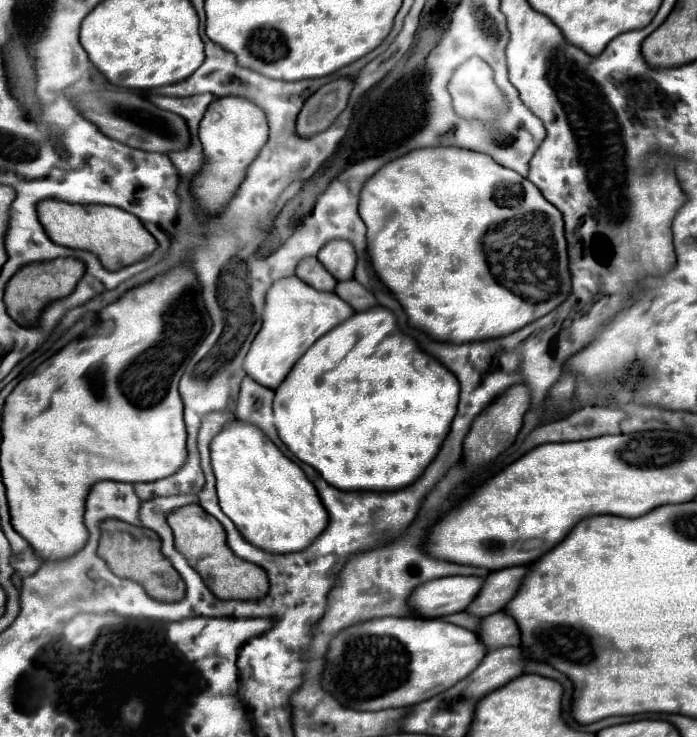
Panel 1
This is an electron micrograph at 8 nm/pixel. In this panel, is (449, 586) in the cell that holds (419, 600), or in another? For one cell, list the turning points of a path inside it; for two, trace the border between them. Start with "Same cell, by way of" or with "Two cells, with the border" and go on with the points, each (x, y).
Same cell, by way of (433, 589)

